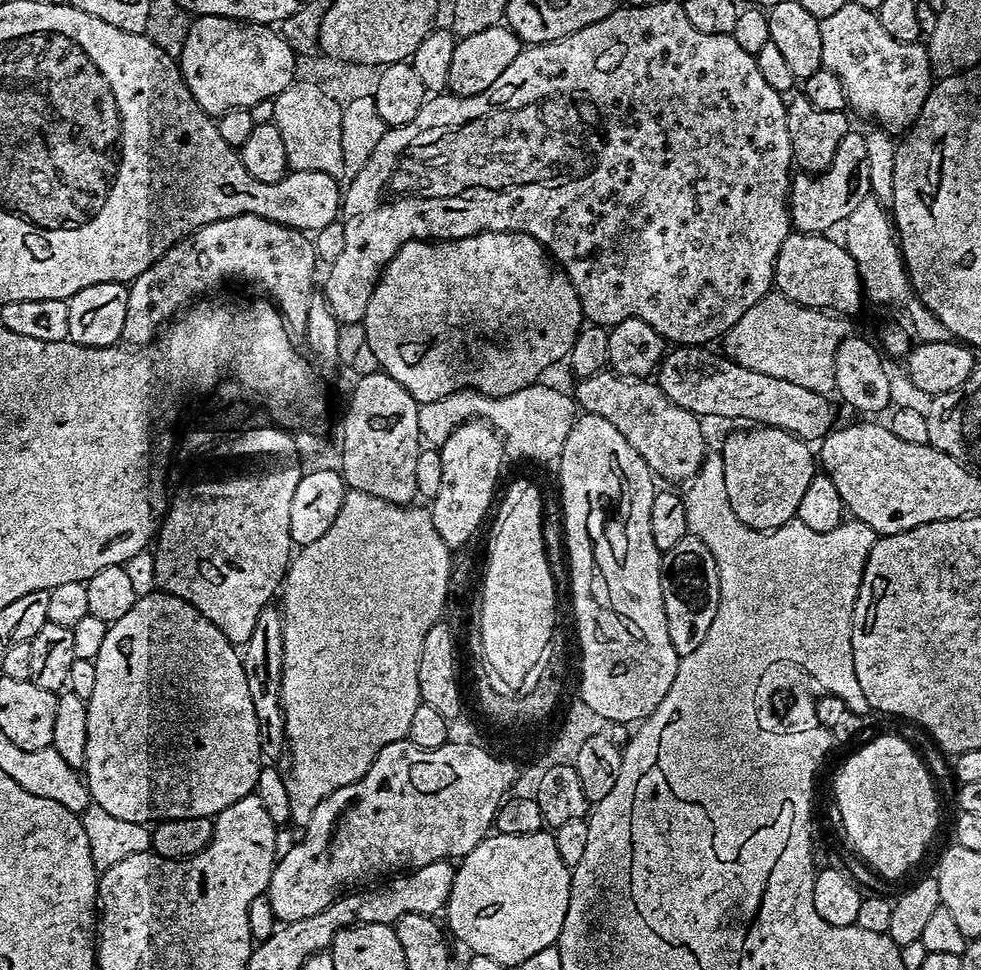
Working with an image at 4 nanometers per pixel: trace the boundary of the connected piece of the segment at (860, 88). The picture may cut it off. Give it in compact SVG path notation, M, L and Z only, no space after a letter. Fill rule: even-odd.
M846 2L842 10L820 21L822 65L844 83L848 108L877 120L888 132L911 129L934 87L932 60L923 43L894 38L873 9ZM904 128L904 129L903 129Z

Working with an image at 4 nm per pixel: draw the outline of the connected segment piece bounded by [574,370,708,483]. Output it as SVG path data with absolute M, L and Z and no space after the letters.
M611 370L596 372L592 376L583 377L577 384L574 398L577 405L589 415L600 416L610 421L617 427L630 446L642 455L653 475L659 479L666 479L670 482L690 482L699 475L700 468L704 464L708 454L706 450L706 438L698 415L688 411L682 406L672 402L656 382L650 380L631 380L619 376Z

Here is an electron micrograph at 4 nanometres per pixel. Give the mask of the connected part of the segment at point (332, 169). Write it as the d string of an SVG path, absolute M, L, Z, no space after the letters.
M292 82L288 89L275 97L271 119L282 134L286 146L286 158L293 172L310 170L330 174L337 178L345 175L342 150L342 112L341 105L325 94L318 85L309 82Z

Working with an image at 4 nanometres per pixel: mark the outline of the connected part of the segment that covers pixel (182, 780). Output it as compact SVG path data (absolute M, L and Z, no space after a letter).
M163 590L139 597L136 604L122 614L122 618L108 625L106 639L102 642L102 650L98 650L95 662L98 678L94 678L94 694L90 694L87 700L86 762L82 769L91 803L102 806L102 810L116 819L147 825L148 816L156 816L157 821L193 820L195 816L215 818L219 812L226 810L226 806L238 802L238 798L253 795L262 767L262 749L260 723L250 698L250 686L246 686L244 662L237 645L230 643L226 634L222 634L222 630L218 630L218 626L206 619L193 604L170 596Z

